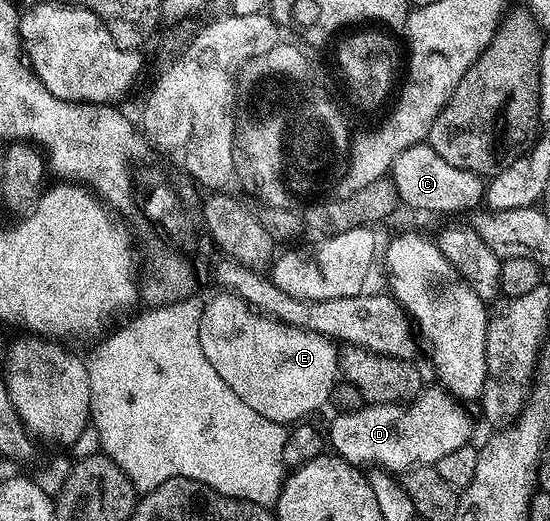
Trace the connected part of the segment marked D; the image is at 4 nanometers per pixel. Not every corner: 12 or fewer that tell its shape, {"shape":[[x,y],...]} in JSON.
{"shape":[[441,388],[338,413],[328,445],[402,475],[471,440]]}

